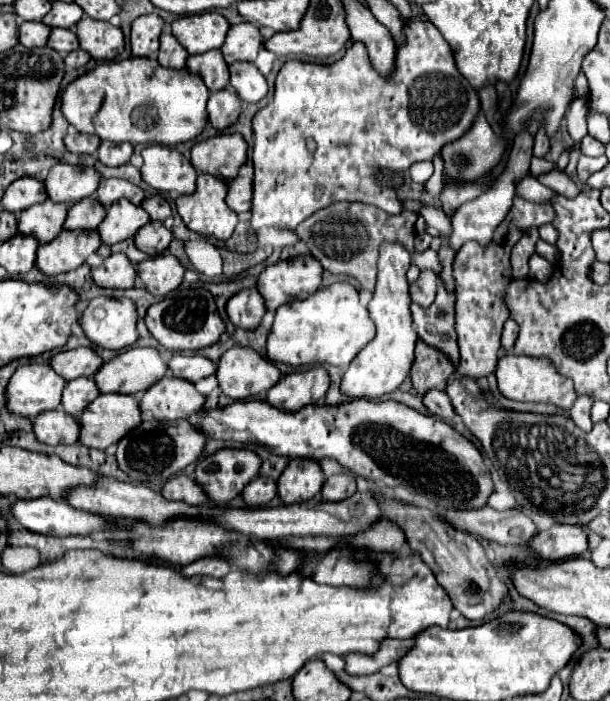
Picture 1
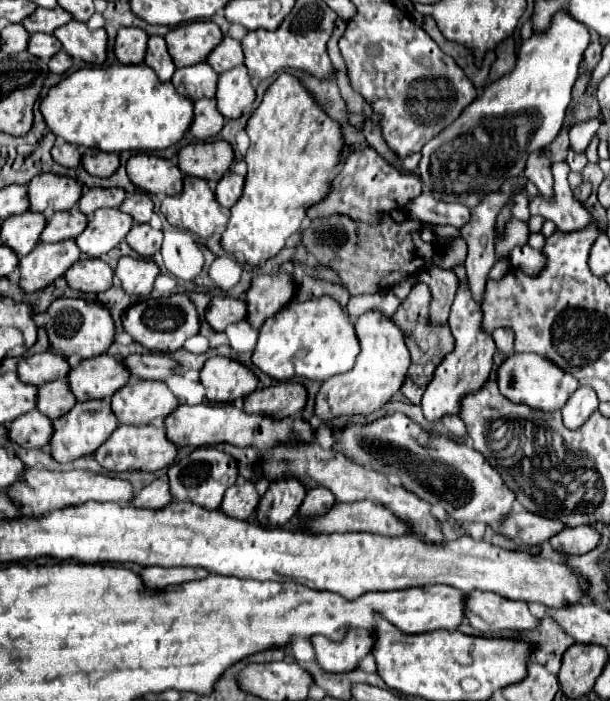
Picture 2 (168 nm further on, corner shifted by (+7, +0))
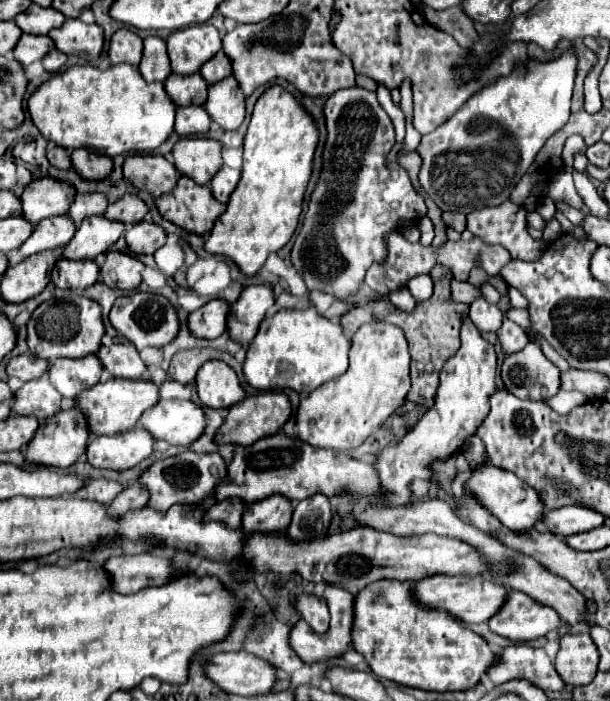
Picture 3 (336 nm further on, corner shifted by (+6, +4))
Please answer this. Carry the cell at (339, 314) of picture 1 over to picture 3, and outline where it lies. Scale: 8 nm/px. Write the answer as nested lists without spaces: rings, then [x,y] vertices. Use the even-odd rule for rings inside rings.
[[[308,307],[304,311],[280,309],[272,317],[266,317],[260,323],[258,335],[254,337],[254,341],[250,343],[250,347],[246,351],[244,381],[258,391],[292,389],[296,393],[312,393],[322,383],[340,377],[348,369],[348,351],[350,351],[350,341],[346,339],[342,327],[320,317],[314,307]]]

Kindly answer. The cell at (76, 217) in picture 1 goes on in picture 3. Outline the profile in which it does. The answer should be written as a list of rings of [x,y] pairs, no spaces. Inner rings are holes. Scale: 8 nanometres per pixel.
[[[68,217],[44,219],[44,223],[38,223],[34,227],[32,235],[24,241],[24,245],[20,247],[20,253],[24,257],[30,257],[40,251],[62,247],[74,237],[74,231],[76,231],[76,227]]]

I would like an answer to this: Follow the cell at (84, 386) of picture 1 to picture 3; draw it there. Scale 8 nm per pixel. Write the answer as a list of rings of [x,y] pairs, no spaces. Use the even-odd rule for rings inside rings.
[[[42,377],[24,383],[14,391],[12,415],[32,415],[36,419],[48,419],[60,411],[60,393]]]

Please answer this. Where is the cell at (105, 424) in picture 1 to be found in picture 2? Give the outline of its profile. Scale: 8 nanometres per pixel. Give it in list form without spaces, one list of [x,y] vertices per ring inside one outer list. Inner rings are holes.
[[[95,399],[95,401],[77,403],[67,415],[63,415],[63,419],[59,419],[59,421],[55,419],[53,425],[55,425],[55,435],[51,439],[53,457],[59,463],[67,463],[67,461],[79,459],[79,457],[93,455],[93,451],[97,451],[109,439],[109,435],[115,431],[119,421],[115,419],[107,399]]]

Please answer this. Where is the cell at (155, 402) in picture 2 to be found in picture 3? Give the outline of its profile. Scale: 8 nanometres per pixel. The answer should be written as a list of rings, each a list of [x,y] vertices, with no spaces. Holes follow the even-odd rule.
[[[108,379],[108,381],[100,381],[94,387],[82,391],[80,395],[74,397],[74,409],[80,411],[86,421],[88,421],[88,431],[96,437],[100,435],[116,435],[116,433],[124,433],[128,429],[134,429],[140,415],[156,405],[158,401],[158,387],[156,383],[148,381],[148,379]]]

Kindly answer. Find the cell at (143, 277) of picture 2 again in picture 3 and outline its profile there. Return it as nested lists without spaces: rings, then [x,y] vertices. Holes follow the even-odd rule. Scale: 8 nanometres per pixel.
[[[108,251],[106,261],[100,267],[100,277],[102,277],[102,283],[106,283],[112,289],[118,287],[124,291],[132,291],[142,281],[142,275],[140,275],[142,269],[144,269],[144,263],[140,263],[132,255],[120,253],[120,251]]]

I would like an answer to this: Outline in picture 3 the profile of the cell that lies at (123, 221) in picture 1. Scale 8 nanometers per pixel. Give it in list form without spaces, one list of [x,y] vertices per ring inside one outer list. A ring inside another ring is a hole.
[[[88,217],[78,225],[72,241],[64,247],[64,257],[74,261],[96,259],[106,253],[122,233],[124,223],[108,221],[106,217]]]

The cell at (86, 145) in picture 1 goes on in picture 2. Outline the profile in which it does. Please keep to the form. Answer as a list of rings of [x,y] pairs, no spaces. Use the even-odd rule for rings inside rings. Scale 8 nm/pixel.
[[[59,143],[51,149],[51,155],[55,157],[57,163],[65,165],[65,167],[77,167],[81,163],[81,153],[79,147],[71,145],[71,143]]]

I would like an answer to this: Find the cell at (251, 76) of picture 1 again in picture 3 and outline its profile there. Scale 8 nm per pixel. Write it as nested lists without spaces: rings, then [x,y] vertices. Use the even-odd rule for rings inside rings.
[[[232,75],[208,87],[208,99],[204,103],[204,109],[208,111],[210,119],[216,121],[224,131],[236,131],[242,125],[246,103]]]

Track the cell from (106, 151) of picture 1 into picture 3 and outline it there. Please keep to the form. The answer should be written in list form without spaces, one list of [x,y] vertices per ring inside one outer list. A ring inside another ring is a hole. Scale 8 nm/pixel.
[[[74,151],[70,159],[82,179],[102,181],[112,173],[112,159],[104,159],[104,155],[92,155],[92,151]]]

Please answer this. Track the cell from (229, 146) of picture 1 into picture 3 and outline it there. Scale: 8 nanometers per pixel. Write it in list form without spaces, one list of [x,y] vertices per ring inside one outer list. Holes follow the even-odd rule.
[[[182,137],[174,149],[174,165],[180,175],[206,185],[222,167],[222,145],[208,137]]]

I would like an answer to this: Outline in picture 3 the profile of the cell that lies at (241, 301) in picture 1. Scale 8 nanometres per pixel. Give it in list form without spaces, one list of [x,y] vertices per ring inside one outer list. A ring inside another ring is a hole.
[[[210,299],[188,315],[188,329],[198,339],[216,339],[226,331],[230,305],[222,299]]]

